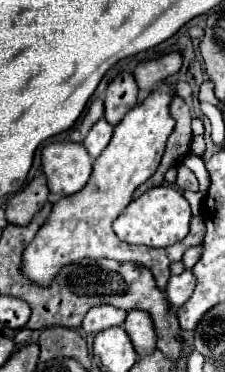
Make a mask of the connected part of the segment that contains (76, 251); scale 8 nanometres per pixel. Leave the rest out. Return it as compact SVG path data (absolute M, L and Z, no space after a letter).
M160 84L158 88L154 88L154 92L146 96L144 102L138 102L136 108L132 108L114 128L110 144L94 160L94 170L88 184L80 192L60 198L58 202L52 204L52 212L46 224L38 230L38 236L34 236L34 240L22 252L20 270L32 284L46 288L54 282L54 278L60 274L64 266L76 264L84 258L112 258L118 262L136 262L146 266L156 278L158 288L164 290L170 278L170 264L178 262L188 248L198 246L202 242L204 238L202 216L194 216L190 220L190 232L184 240L166 248L130 246L122 242L112 230L112 222L116 220L118 214L122 214L122 210L132 200L132 192L136 190L136 186L146 182L156 172L162 160L166 140L174 130L174 120L168 112L170 104L168 90L170 88L166 88L166 84Z

